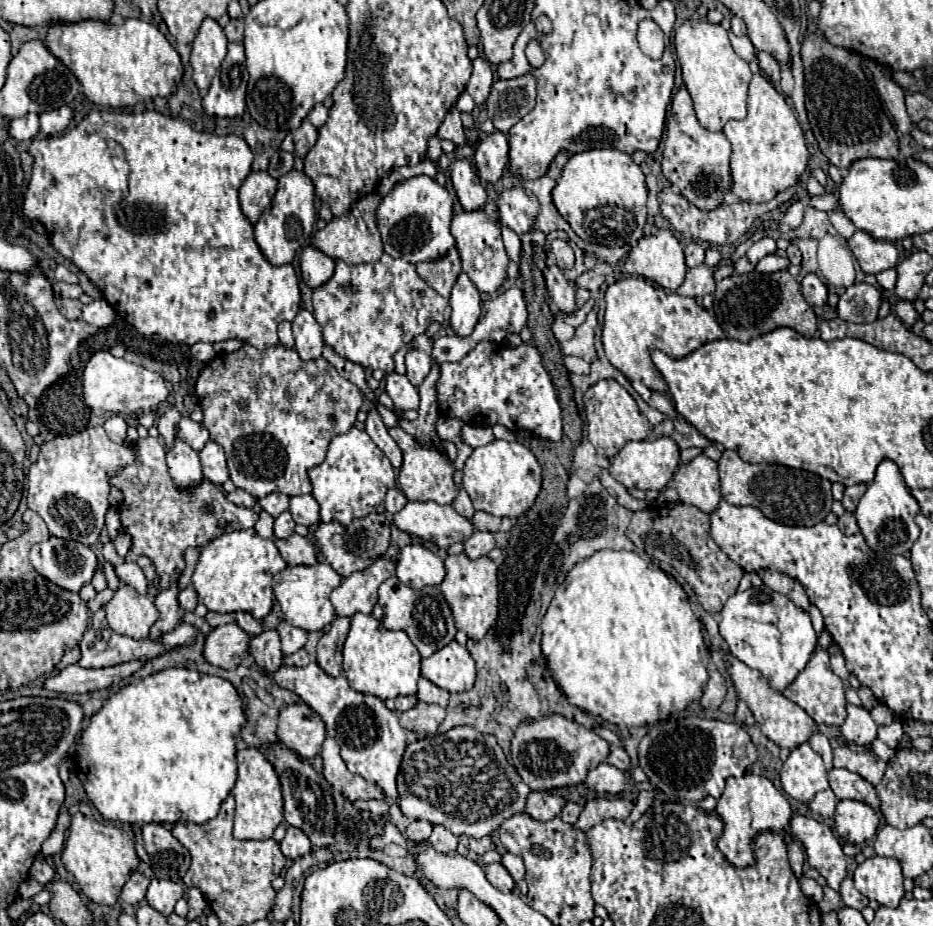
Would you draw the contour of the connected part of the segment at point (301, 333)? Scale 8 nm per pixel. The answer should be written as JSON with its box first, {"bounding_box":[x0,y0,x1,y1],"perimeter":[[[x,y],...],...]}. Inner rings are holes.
{"bounding_box":[293,309,323,359],"perimeter":[[[301,309],[293,319],[293,335],[295,335],[295,349],[301,359],[317,359],[323,349],[321,327],[315,321],[313,313]]]}

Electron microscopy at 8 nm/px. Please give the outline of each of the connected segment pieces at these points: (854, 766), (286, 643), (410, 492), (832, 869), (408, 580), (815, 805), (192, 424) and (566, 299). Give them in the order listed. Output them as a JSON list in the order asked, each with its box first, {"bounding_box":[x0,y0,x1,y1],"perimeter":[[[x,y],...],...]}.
[{"bounding_box":[833,745,887,785],"perimeter":[[[839,745],[837,749],[833,749],[833,765],[853,771],[873,785],[881,783],[887,767],[887,763],[875,757],[873,753],[855,753],[847,745]]]},{"bounding_box":[277,621,307,657],"perimeter":[[[281,621],[277,631],[279,631],[279,637],[281,637],[281,651],[283,651],[285,657],[297,653],[307,643],[307,631],[293,627],[287,621]]]},{"bounding_box":[389,427,457,505],"perimeter":[[[401,427],[389,429],[391,437],[397,441],[399,449],[403,451],[403,465],[397,477],[399,489],[405,493],[409,501],[435,501],[439,505],[453,503],[457,489],[453,483],[453,463],[437,449],[425,449],[419,445],[409,433],[405,433]]]},{"bounding_box":[791,815,847,889],"perimeter":[[[805,815],[791,819],[791,833],[803,843],[807,861],[825,877],[831,889],[839,889],[839,883],[847,877],[845,853],[831,827]]]},{"bounding_box":[395,543,445,589],"perimeter":[[[415,543],[401,549],[395,575],[403,585],[411,589],[423,589],[427,585],[441,585],[441,581],[445,579],[445,567],[441,557]]]},{"bounding_box":[809,789,839,819],"perimeter":[[[827,789],[827,791],[821,791],[821,793],[817,793],[817,795],[813,797],[813,801],[809,803],[809,809],[811,809],[813,815],[823,817],[823,819],[829,819],[829,817],[833,817],[833,813],[835,813],[837,801],[839,801],[839,799],[835,797],[835,793],[833,793],[831,789]]]},{"bounding_box":[179,415,209,451],"perimeter":[[[185,415],[179,421],[179,437],[183,437],[195,451],[201,451],[203,445],[209,441],[209,431],[203,427],[203,423],[193,421],[189,415]]]},{"bounding_box":[545,263,575,313],"perimeter":[[[549,263],[547,271],[545,271],[545,281],[547,281],[547,289],[549,295],[553,299],[553,303],[557,305],[557,309],[561,313],[575,313],[575,285],[571,281],[567,281],[563,277],[563,273],[559,271],[559,267],[555,267],[555,263]]]}]

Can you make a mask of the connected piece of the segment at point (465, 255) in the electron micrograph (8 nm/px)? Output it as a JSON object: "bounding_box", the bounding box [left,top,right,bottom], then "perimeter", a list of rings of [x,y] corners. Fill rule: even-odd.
{"bounding_box":[451,211,509,293],"perimeter":[[[485,211],[461,213],[461,215],[453,217],[451,235],[457,241],[457,251],[461,255],[463,271],[475,283],[475,287],[481,293],[493,293],[493,291],[497,291],[503,285],[503,281],[507,279],[505,269],[507,269],[507,263],[509,263],[509,257],[507,257],[505,247],[503,247],[499,225],[493,223],[493,221],[489,221],[489,217],[485,215]]]}

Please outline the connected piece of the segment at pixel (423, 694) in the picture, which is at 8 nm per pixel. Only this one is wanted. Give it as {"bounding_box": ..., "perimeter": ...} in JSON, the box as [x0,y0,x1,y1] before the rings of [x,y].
{"bounding_box":[417,679,449,707],"perimeter":[[[419,679],[419,691],[417,691],[417,697],[419,701],[425,701],[425,703],[435,703],[439,707],[447,707],[449,703],[449,693],[437,685],[433,685],[431,681],[427,679]]]}

